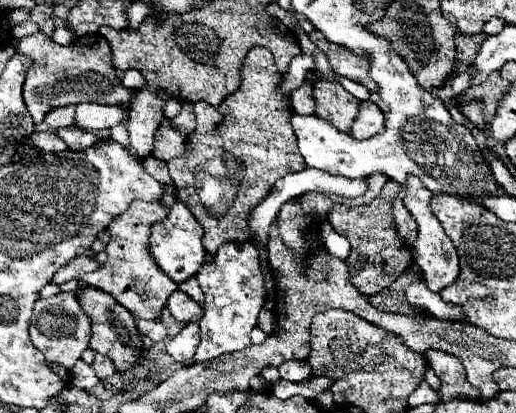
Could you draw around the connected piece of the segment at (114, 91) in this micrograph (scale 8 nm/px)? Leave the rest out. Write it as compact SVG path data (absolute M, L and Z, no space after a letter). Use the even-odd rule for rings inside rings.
M38 31L30 37L24 37L18 43L18 51L34 59L34 65L28 71L28 79L24 81L24 89L26 89L24 103L36 125L44 121L50 109L78 105L78 103L102 103L102 105L120 103L128 113L130 89L120 85L120 77L112 67L110 47L106 39L102 39L102 35L98 33L86 35L86 37L74 39L72 45L58 45L46 33ZM70 73L74 75L72 89L70 89Z

